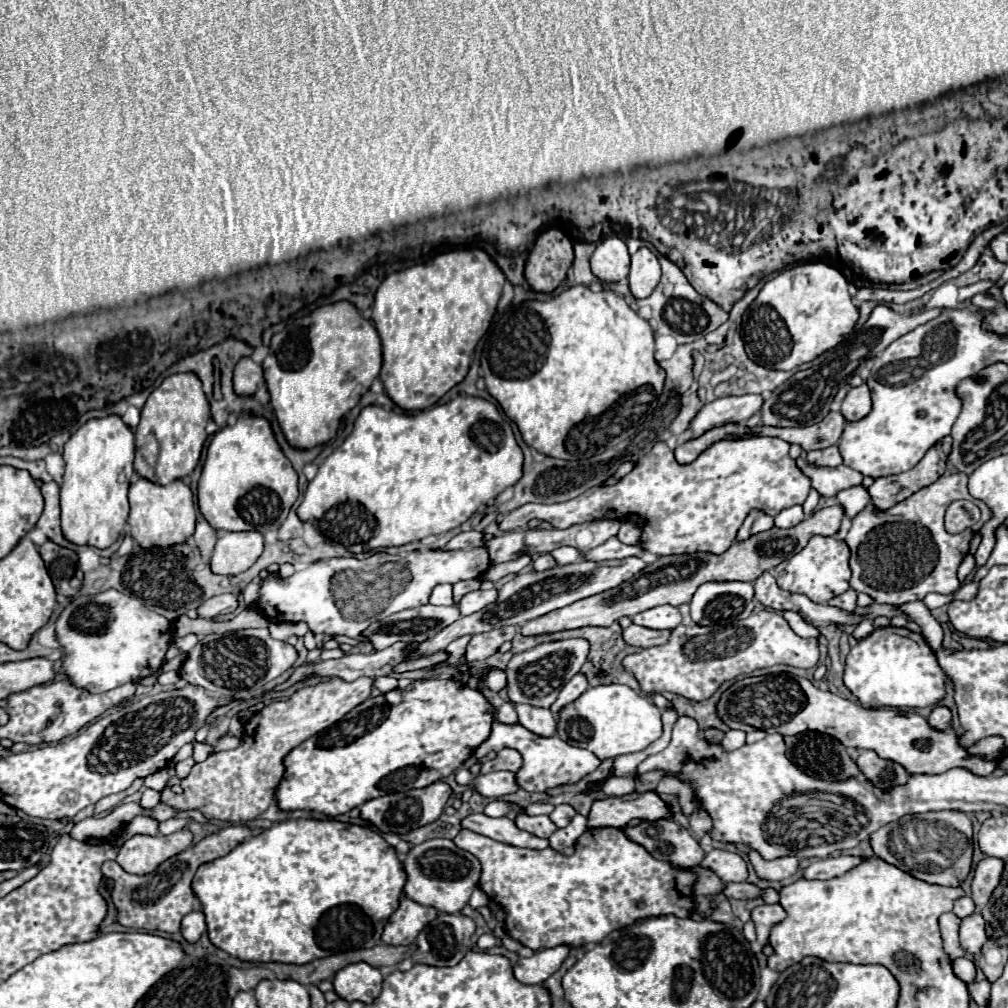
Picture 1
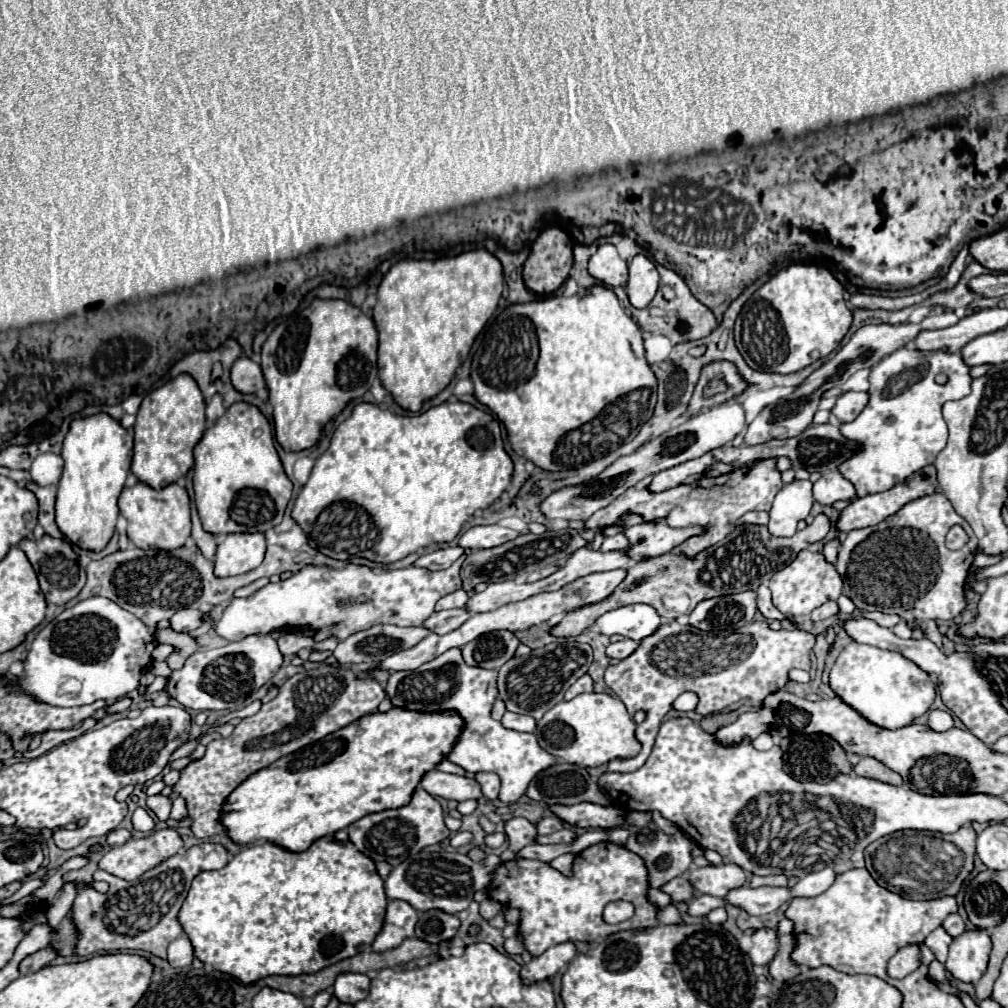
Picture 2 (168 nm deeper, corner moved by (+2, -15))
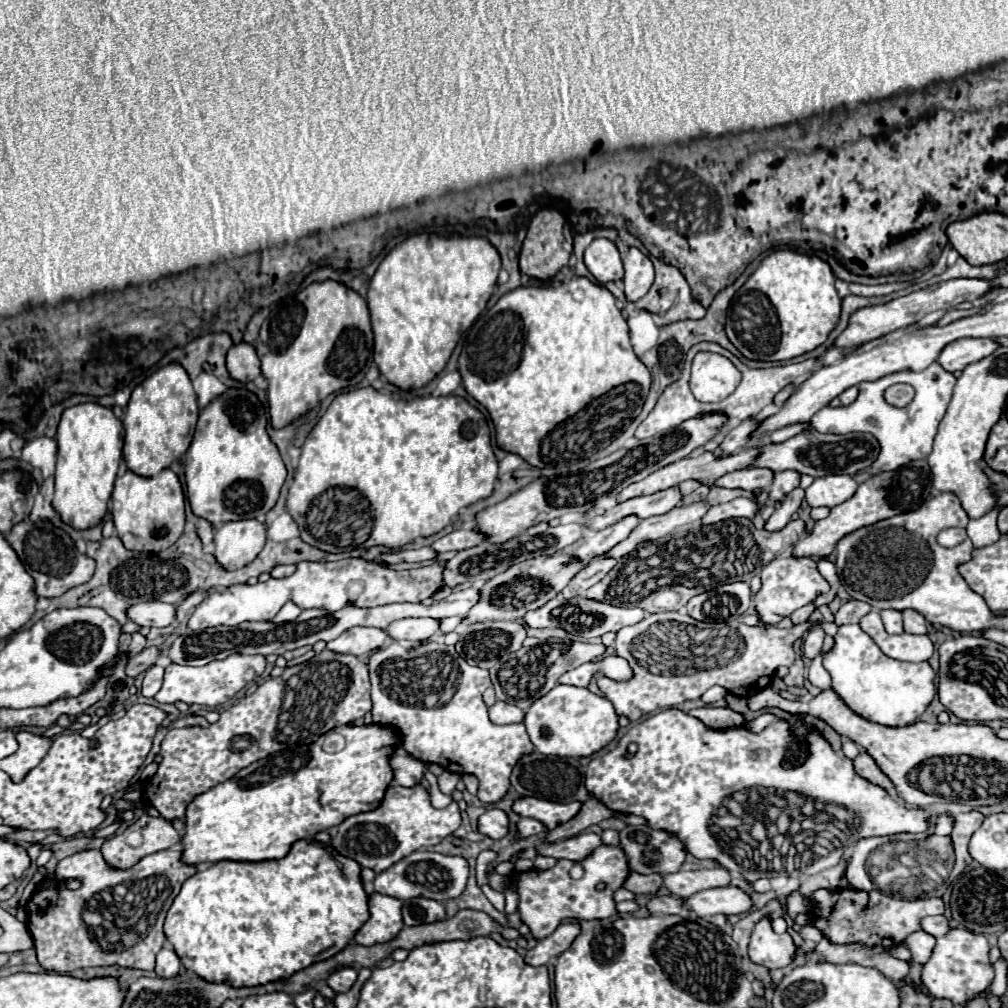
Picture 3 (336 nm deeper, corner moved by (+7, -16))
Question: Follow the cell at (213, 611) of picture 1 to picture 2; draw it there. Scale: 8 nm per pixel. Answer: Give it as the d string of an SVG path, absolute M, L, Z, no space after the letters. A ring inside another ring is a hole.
M185 607L185 609L179 609L171 619L169 619L169 625L173 631L181 631L181 633L187 633L187 631L193 631L201 625L201 617L203 613L197 611L197 609L191 609L191 607Z

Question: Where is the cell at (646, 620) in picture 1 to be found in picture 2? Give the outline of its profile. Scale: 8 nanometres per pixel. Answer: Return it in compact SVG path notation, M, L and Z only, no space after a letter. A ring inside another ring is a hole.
M627 605L613 611L603 613L595 619L593 627L599 629L599 633L611 637L615 633L629 637L633 641L639 641L651 631L655 631L661 625L661 617L651 605Z

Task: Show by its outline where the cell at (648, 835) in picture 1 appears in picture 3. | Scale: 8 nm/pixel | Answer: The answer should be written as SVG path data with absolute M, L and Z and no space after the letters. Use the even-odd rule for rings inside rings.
M626 826L620 832L620 846L628 856L630 870L638 874L674 874L680 870L686 858L686 846L676 836L670 836L662 830L654 830L650 826Z

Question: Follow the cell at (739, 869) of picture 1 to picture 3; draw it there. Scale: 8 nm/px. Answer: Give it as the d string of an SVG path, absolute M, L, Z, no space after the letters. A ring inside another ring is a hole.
M724 868L690 870L690 872L680 870L678 874L664 876L664 886L674 896L682 896L682 898L708 890L708 888L718 888L718 886L728 886L728 884L730 884L730 872Z

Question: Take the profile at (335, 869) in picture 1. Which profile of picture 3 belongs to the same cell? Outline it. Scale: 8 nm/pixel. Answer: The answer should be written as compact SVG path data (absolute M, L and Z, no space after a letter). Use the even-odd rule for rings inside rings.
M298 840L292 850L288 852L288 856L280 858L280 860L262 860L262 862L234 862L234 860L222 860L212 864L206 870L196 872L192 878L188 878L180 890L180 894L176 896L172 908L166 914L166 922L164 922L164 932L166 938L172 942L182 966L186 970L196 972L200 978L210 980L210 982L228 982L234 988L242 988L242 986L260 986L260 984L268 984L274 980L282 980L292 976L298 970L308 968L310 964L328 960L330 956L336 956L338 952L342 952L342 948L346 948L346 944L350 944L350 940L354 938L354 932L358 932L358 928L362 928L362 924L370 918L370 910L368 910L368 894L364 890L362 878L360 878L360 864L344 858L344 866L336 860L336 856L332 854L332 850L328 846L322 846L314 840Z

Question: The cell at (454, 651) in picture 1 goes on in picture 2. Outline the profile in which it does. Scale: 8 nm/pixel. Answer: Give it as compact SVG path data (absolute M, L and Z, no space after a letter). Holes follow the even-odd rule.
M453 647L435 659L423 663L415 671L391 671L385 693L391 699L393 707L421 711L421 713L441 713L441 711L455 711L463 719L463 729L447 755L447 759L465 771L479 773L491 771L497 773L501 779L499 801L501 803L515 803L527 789L527 783L543 771L543 767L551 767L555 759L543 751L533 733L519 733L505 729L499 721L495 721L489 713L493 701L497 697L497 679L495 671L471 667L463 661L461 649Z

